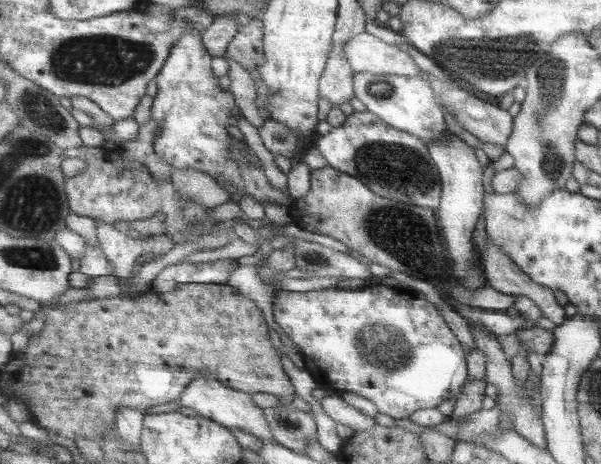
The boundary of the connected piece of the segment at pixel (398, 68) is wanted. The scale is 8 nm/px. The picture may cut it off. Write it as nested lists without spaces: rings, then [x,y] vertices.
[[[364,32],[344,45],[344,56],[356,73],[418,76],[418,65],[410,55],[376,36],[377,33]]]

